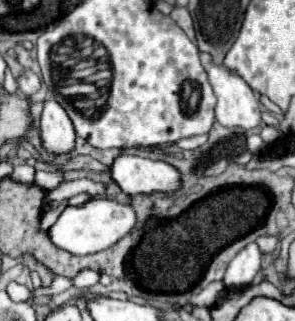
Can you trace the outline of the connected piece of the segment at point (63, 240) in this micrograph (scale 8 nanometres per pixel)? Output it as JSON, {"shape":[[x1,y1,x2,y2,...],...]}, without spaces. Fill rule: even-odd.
{"shape":[[91,198,81,208,67,206,59,216,59,220,49,228,49,236,55,246,71,254,85,256,85,254,107,250,109,246,119,242,125,234,129,234,135,226,137,226,137,214,131,204,121,204,107,198]]}

